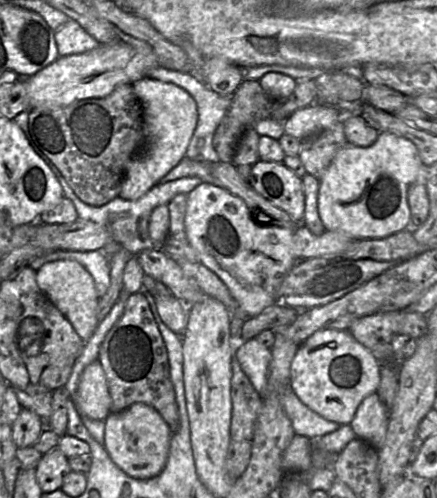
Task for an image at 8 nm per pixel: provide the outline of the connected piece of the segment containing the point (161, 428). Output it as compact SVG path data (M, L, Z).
M135 403L121 412L111 412L104 421L104 448L123 472L142 480L161 473L167 461L172 431L157 410Z

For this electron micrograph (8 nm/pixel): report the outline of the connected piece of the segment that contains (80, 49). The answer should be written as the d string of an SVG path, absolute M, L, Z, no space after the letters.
M69 19L54 32L54 39L59 56L81 54L100 45L72 19Z

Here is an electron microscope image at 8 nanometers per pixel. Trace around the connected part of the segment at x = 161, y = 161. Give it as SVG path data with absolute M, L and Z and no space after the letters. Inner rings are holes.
M143 77L134 82L132 88L142 105L146 150L129 162L118 195L125 200L137 200L142 197L186 157L198 118L197 105L193 97L175 84Z

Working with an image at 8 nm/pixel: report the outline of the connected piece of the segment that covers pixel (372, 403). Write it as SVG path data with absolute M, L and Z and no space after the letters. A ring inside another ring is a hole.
M372 393L360 403L351 427L357 437L367 441L377 450L383 445L388 428L388 412L378 395Z

